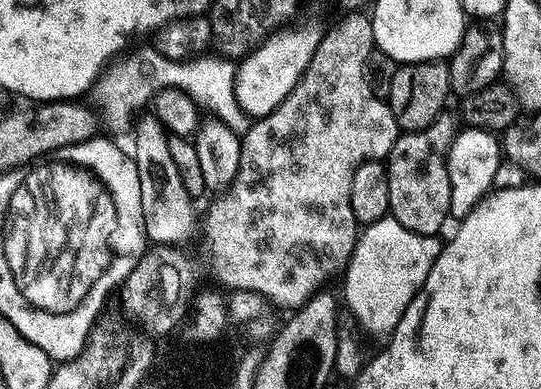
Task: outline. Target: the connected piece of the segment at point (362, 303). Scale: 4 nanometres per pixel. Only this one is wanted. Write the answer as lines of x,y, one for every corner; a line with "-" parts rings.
390,215
373,224
364,225
343,272
343,304
349,307
350,314
361,323
362,333
370,332
382,338
393,335
407,306
417,297
417,291
423,286
442,247
442,241
437,236
415,234
399,226
399,222

